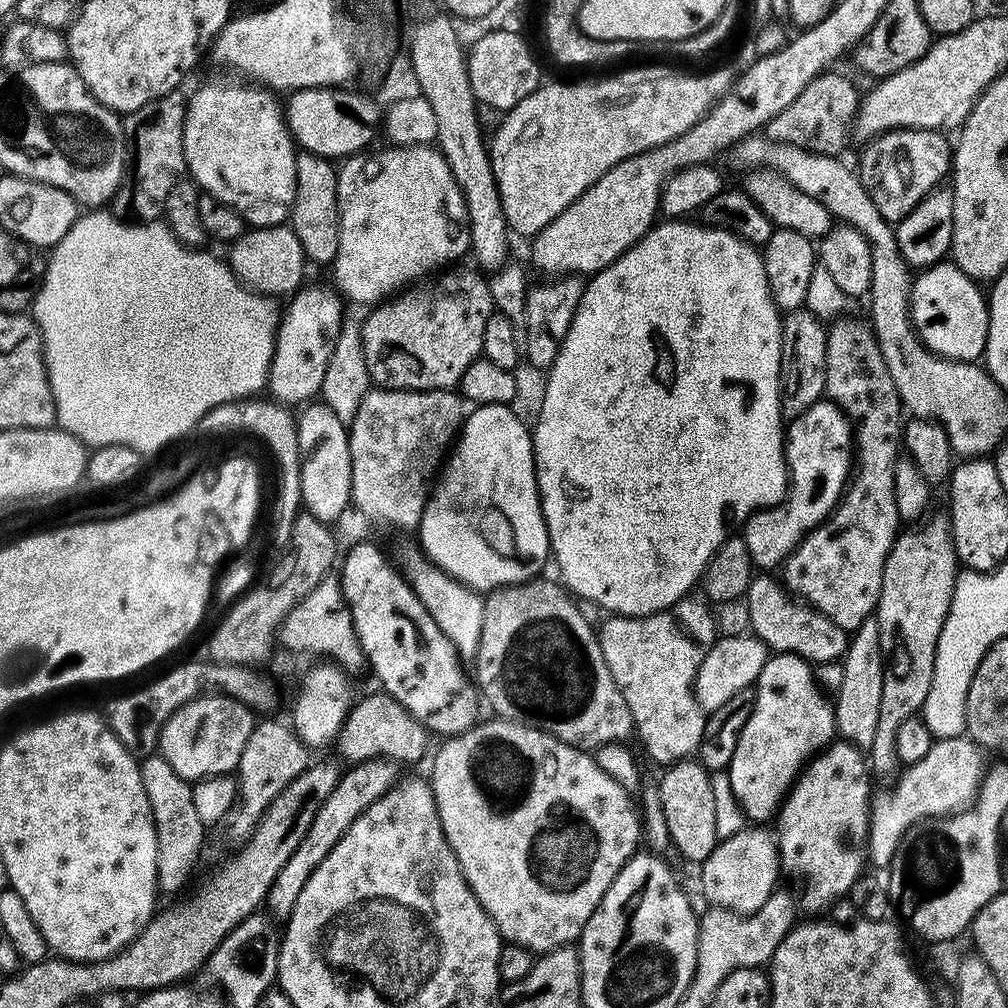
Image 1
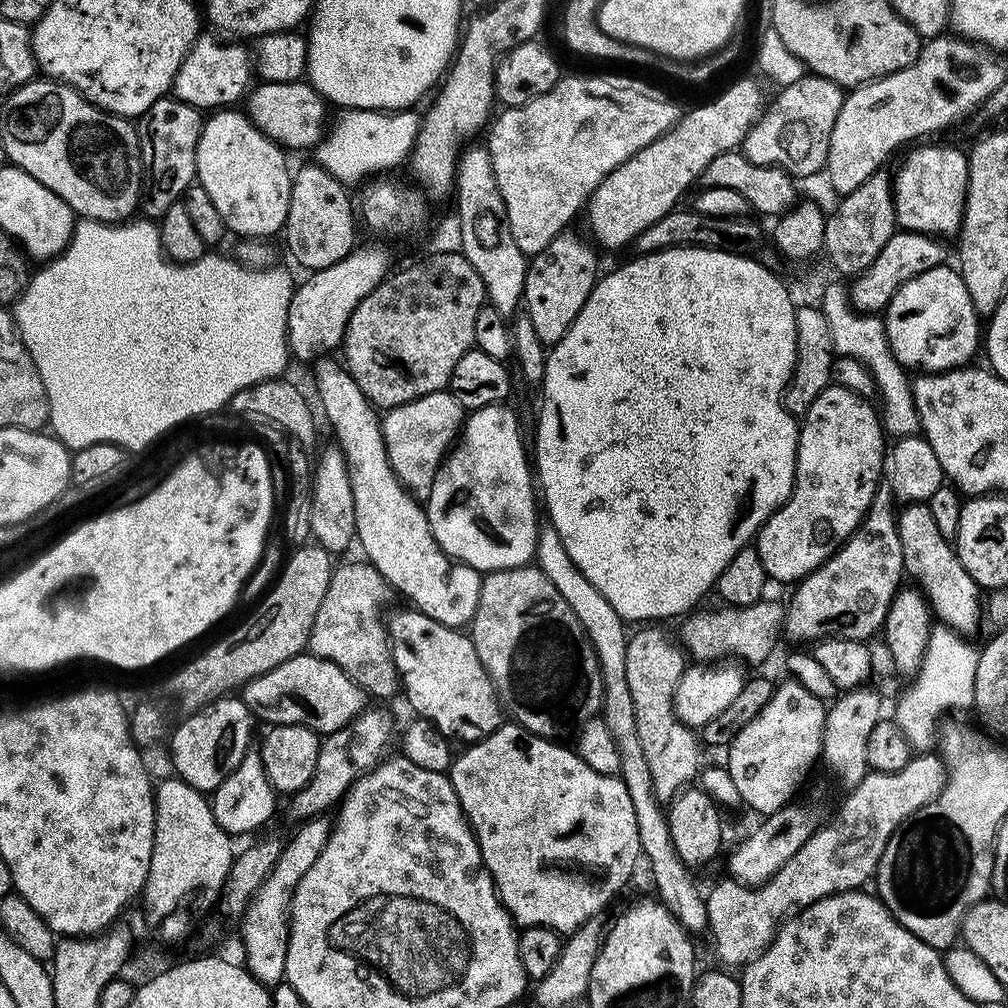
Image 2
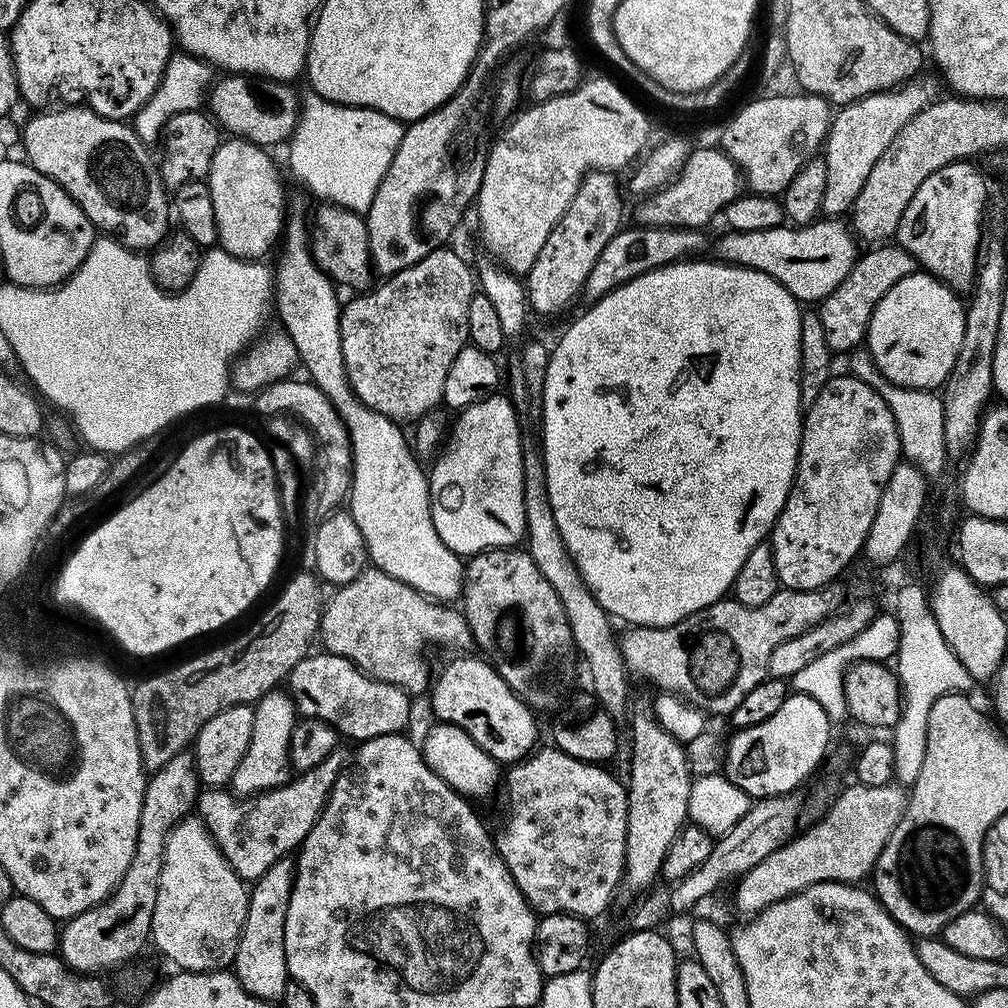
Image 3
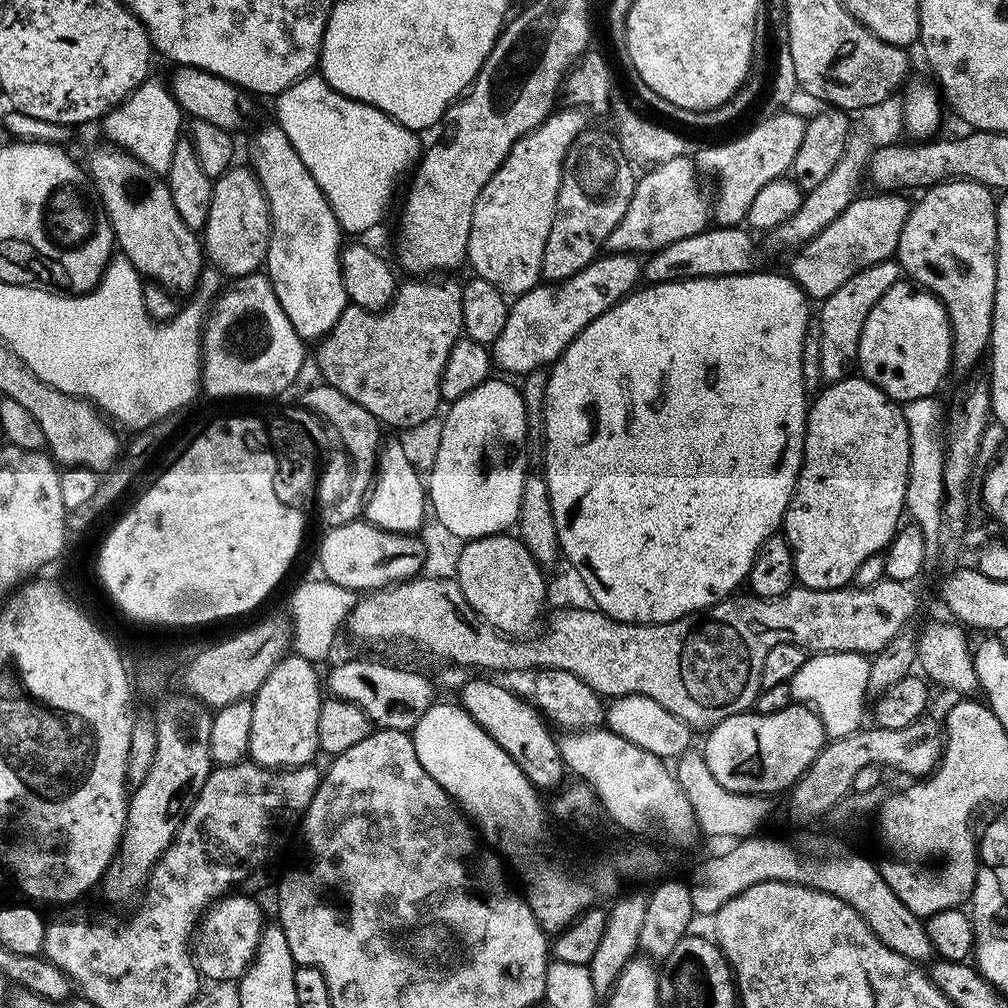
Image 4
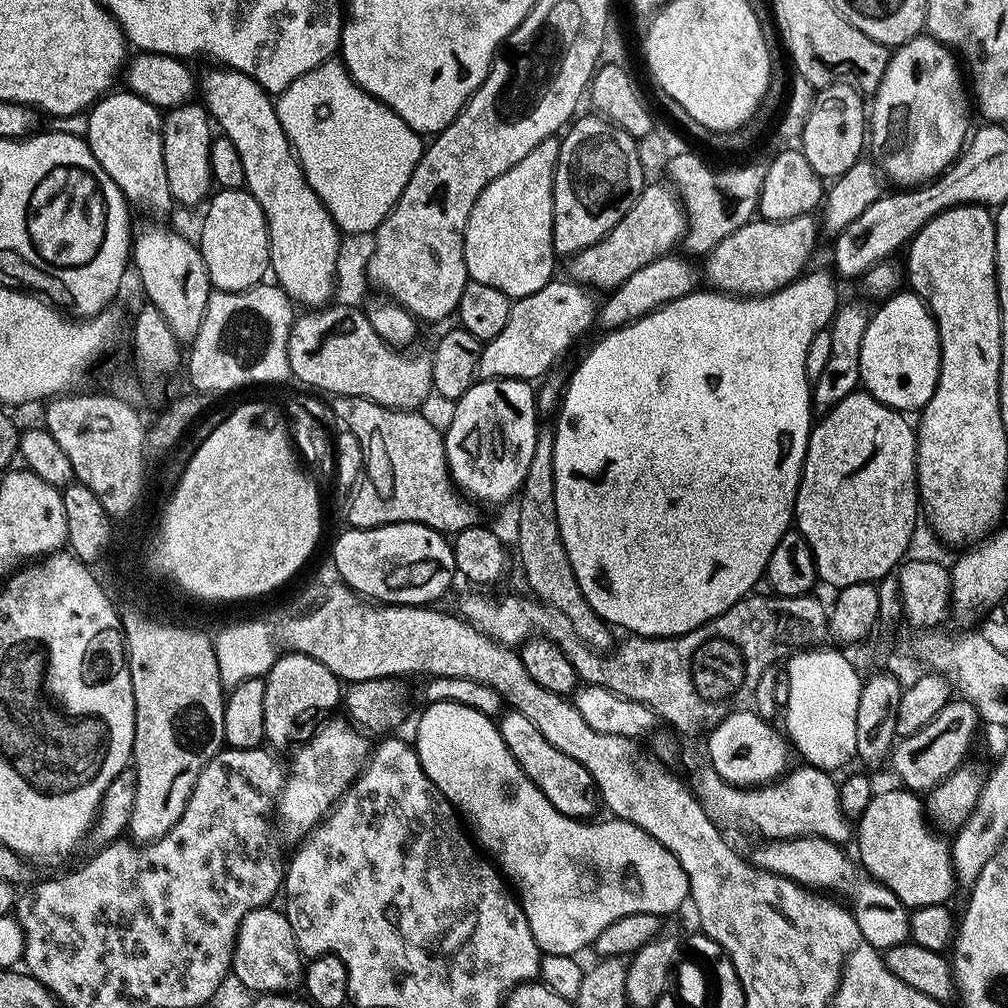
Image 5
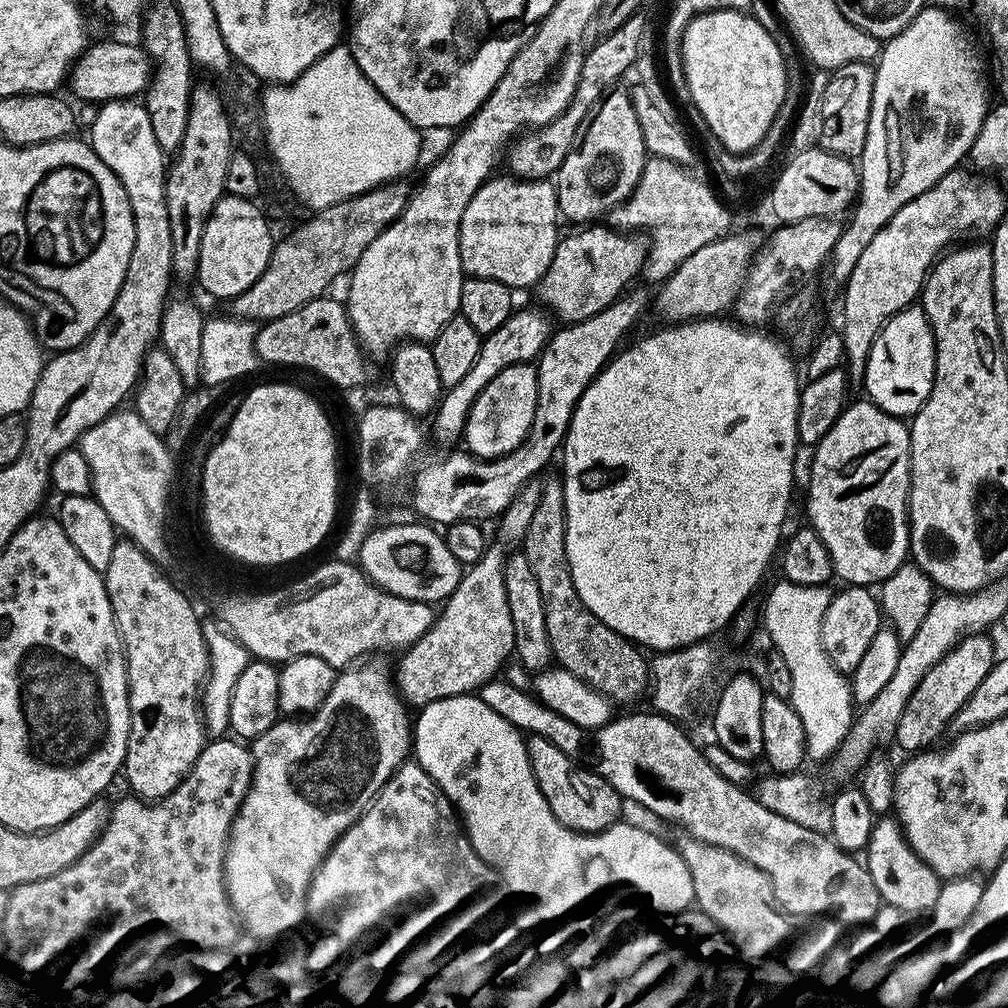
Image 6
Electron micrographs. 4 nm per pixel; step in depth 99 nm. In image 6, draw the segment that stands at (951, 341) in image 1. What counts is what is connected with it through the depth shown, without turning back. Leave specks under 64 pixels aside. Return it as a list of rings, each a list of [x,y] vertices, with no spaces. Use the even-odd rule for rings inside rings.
[[[913,306],[902,309],[884,323],[884,327],[874,338],[870,346],[870,354],[866,362],[862,387],[865,388],[867,399],[878,405],[891,416],[911,418],[924,405],[932,389],[934,374],[936,373],[936,343],[930,322],[926,318],[923,307]]]

